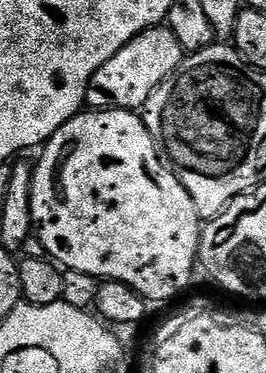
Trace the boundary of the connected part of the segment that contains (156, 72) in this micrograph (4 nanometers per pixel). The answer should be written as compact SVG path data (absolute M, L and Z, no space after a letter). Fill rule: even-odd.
M160 24L142 30L113 60L109 60L91 77L87 89L86 105L92 110L134 110L142 111L149 96L178 70L185 57L183 45L166 25Z

